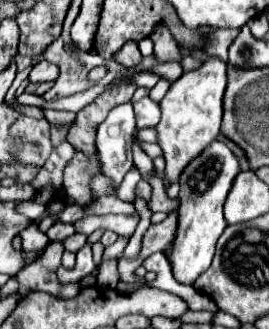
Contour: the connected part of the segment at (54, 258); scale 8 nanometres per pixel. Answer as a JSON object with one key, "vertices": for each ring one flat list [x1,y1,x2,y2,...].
{"vertices":[[59,241,51,243,43,257,39,257,33,265,29,265,27,269,19,271,17,273,17,279,21,283,21,287,27,287,27,289,35,289,35,291,45,291,49,295,57,295,57,297,75,297,81,287,79,283,75,285,67,285,65,289,61,289,57,285,57,275,55,275,55,269,61,265,61,255,63,255,63,245]]}

